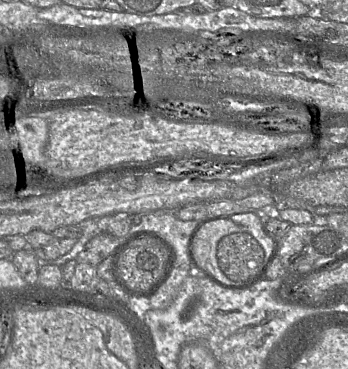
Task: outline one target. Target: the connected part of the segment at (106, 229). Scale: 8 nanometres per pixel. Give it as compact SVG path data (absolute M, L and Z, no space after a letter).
M128 214L106 215L92 222L83 222L79 225L82 225L82 235L78 238L72 249L56 260L40 261L40 267L43 265L57 265L61 267L68 261L75 259L95 233L110 234L121 238L121 241L133 235L133 233L130 233Z

